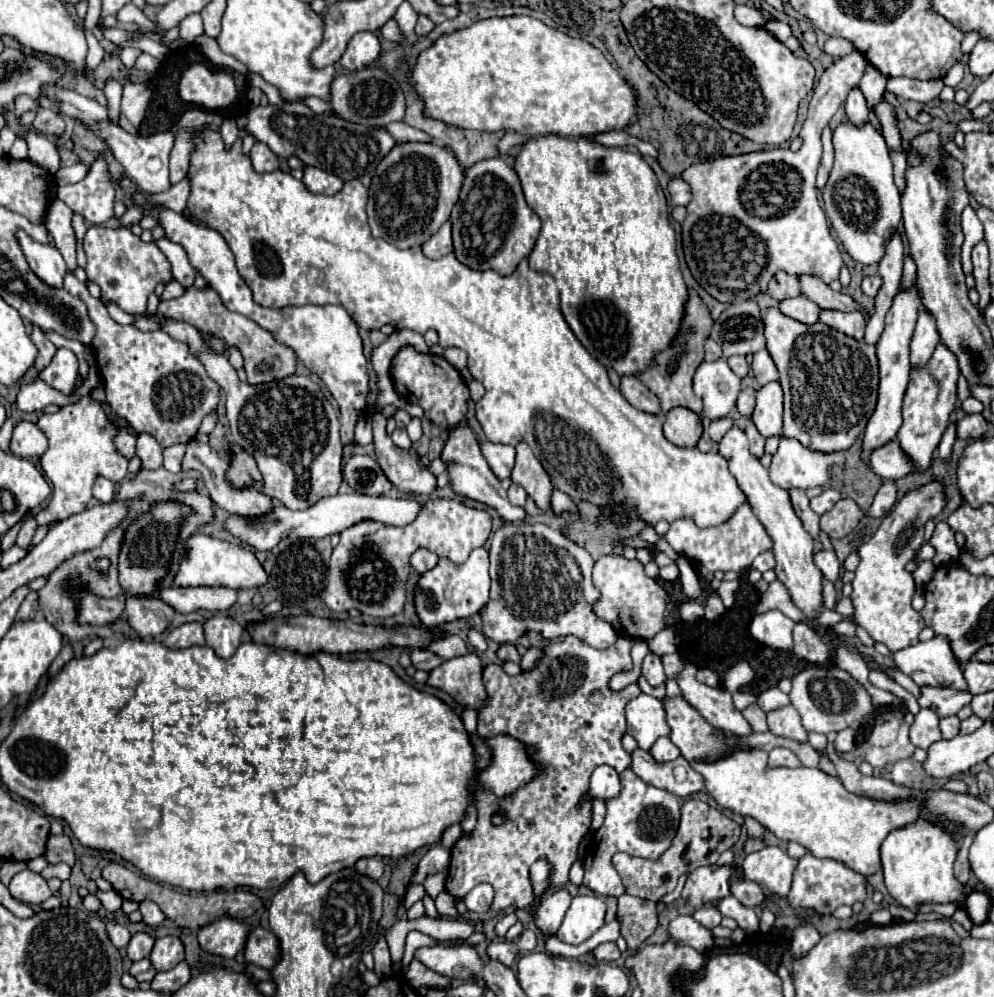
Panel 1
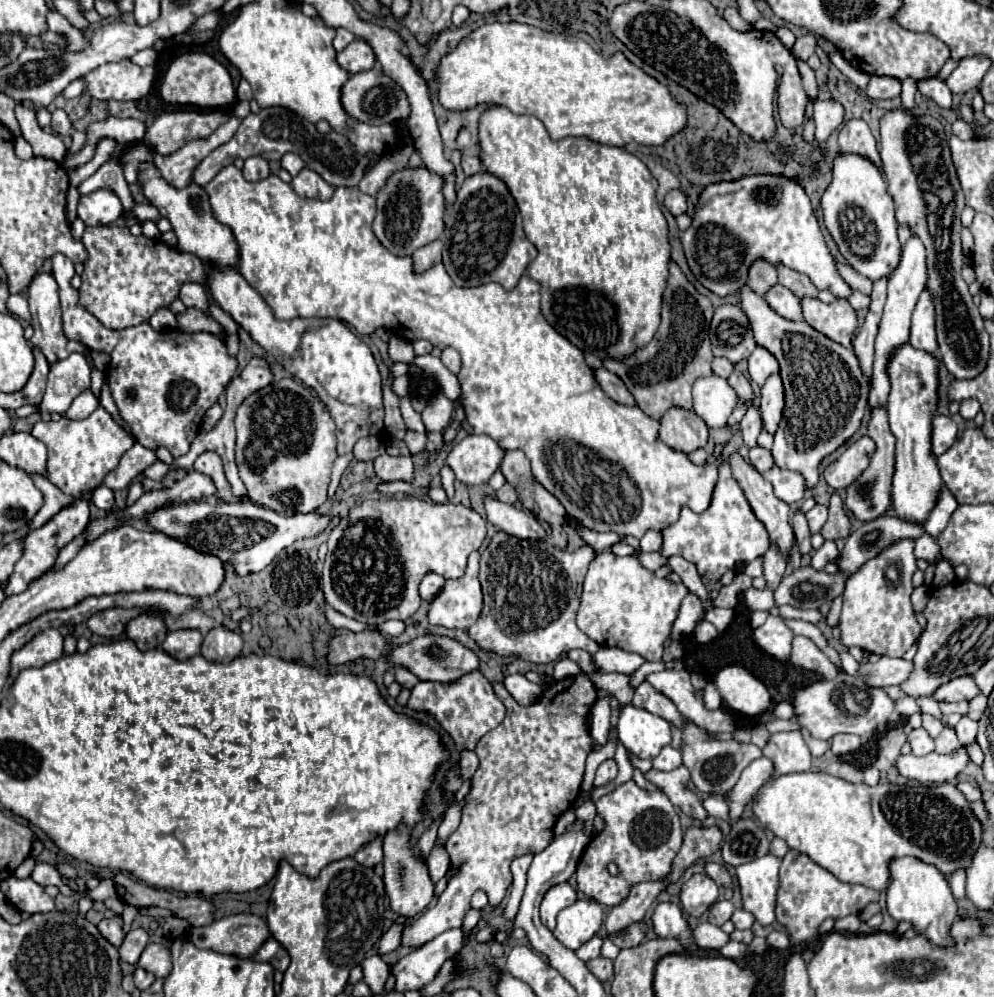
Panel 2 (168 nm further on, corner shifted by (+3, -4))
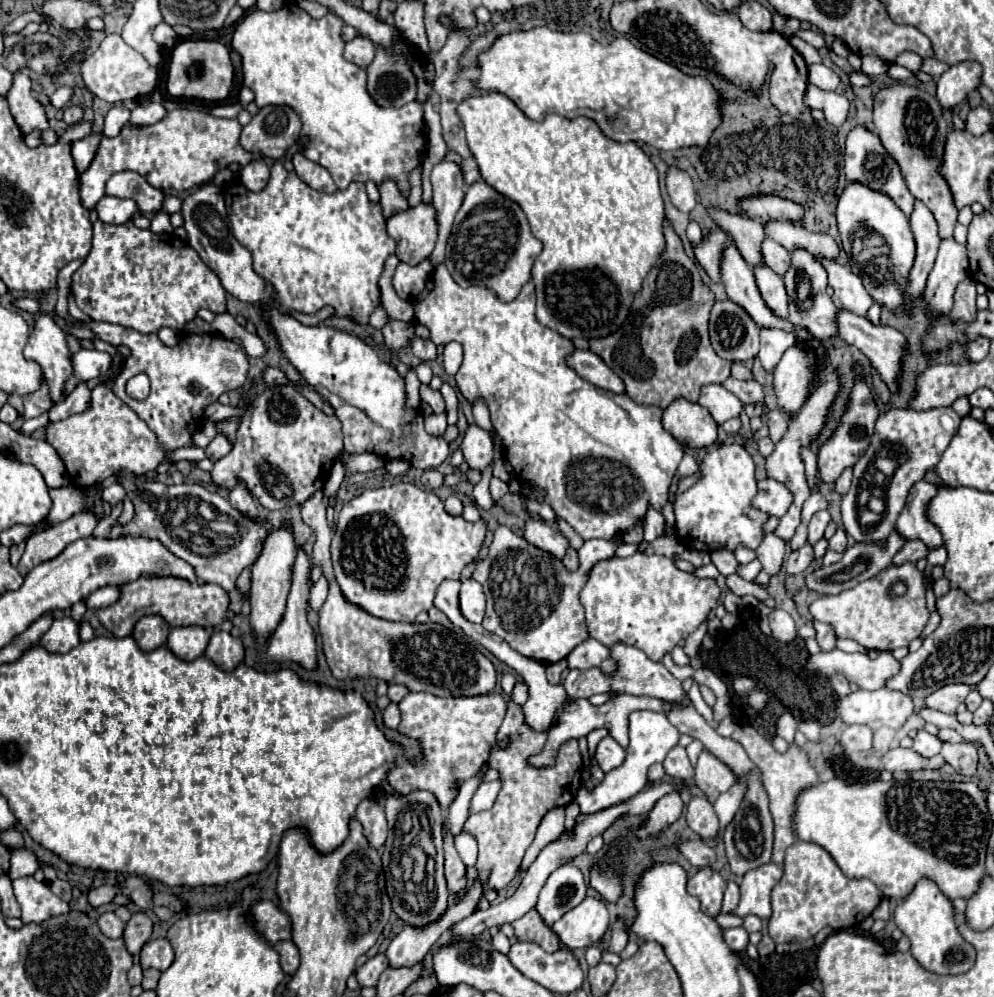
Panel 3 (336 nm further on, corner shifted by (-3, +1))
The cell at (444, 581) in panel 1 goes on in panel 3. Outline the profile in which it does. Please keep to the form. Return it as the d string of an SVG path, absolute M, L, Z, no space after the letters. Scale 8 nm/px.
M464 579L460 589L462 615L472 623L482 623L484 607L486 607L486 597L484 597L484 591L480 589L480 583L472 579Z

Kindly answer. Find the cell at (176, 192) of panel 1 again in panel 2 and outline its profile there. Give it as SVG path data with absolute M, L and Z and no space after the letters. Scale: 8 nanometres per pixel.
M262 108L260 114L246 116L242 120L238 132L234 134L234 138L228 144L222 144L216 150L212 150L194 168L192 182L198 186L204 186L206 182L210 182L210 178L214 178L214 174L218 174L234 158L262 156L266 160L280 160L288 152L298 154L310 170L318 172L332 186L356 186L360 182L360 178L374 166L374 160L378 160L378 156L374 152L360 154L350 144L350 140L340 132L334 132L334 130L330 130L328 134L316 132L316 126L312 122L304 120L302 116L298 116L296 112L292 112L288 108Z

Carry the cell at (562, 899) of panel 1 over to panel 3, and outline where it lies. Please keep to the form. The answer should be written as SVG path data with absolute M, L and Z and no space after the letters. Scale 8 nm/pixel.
M566 863L548 877L546 885L540 891L536 911L542 915L546 925L554 925L584 897L586 897L586 881L582 871L572 863Z

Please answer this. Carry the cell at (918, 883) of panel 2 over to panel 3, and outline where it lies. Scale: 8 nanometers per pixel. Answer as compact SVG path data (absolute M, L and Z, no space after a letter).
M922 879L916 889L900 901L894 911L894 923L910 939L910 953L926 971L936 975L960 975L972 969L976 951L960 937L954 925L954 907L934 881Z

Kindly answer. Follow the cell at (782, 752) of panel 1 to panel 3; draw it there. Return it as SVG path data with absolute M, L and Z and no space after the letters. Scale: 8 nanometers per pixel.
M736 783L732 785L726 793L722 793L716 803L714 803L714 811L716 815L720 817L720 833L726 829L726 825L734 819L736 815L736 809L740 807L740 801L744 799L744 789L746 785L744 783Z

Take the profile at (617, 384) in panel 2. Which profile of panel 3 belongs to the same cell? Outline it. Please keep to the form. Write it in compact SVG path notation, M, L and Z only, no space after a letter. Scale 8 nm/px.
M576 349L566 357L566 365L596 387L608 389L612 393L624 393L624 383L620 377L616 377L616 373L612 373L612 369L608 369L608 365L604 365L604 361L600 361L600 357L590 351Z

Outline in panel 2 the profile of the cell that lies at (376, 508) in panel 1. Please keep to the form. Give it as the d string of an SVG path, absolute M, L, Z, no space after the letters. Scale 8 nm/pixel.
M254 502L170 504L170 506L164 506L162 510L156 510L154 514L148 516L148 522L154 530L174 536L174 538L194 546L196 550L210 552L210 554L222 558L222 562L230 562L240 576L250 574L250 572L260 572L280 554L280 550L288 548L296 540L320 536L332 524L332 520L334 520L332 514L322 514L322 512L284 516L270 508L258 506Z

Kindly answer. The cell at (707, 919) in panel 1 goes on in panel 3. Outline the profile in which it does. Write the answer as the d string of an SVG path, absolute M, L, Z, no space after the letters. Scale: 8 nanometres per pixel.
M728 881L728 889L724 893L724 903L722 903L722 913L730 913L738 905L738 899L740 899L738 885L734 881Z

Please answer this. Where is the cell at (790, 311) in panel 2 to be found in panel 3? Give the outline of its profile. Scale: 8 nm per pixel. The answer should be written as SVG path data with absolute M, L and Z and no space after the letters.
M756 265L754 277L756 277L756 285L758 285L758 291L764 303L772 309L772 313L786 319L788 317L788 295L786 295L782 277L774 273L772 269L768 269L766 265Z

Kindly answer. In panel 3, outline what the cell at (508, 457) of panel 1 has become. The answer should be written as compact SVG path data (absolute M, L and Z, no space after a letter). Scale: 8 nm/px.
M470 425L464 439L462 439L462 451L464 459L472 469L482 471L492 461L492 439L490 433L480 429L478 425Z

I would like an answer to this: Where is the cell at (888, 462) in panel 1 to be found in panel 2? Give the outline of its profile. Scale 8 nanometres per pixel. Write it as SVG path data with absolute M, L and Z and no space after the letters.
M862 436L846 446L846 452L826 468L824 478L832 488L848 488L854 480L860 478L860 474L870 466L870 458L874 454L876 446L874 440L868 436Z

